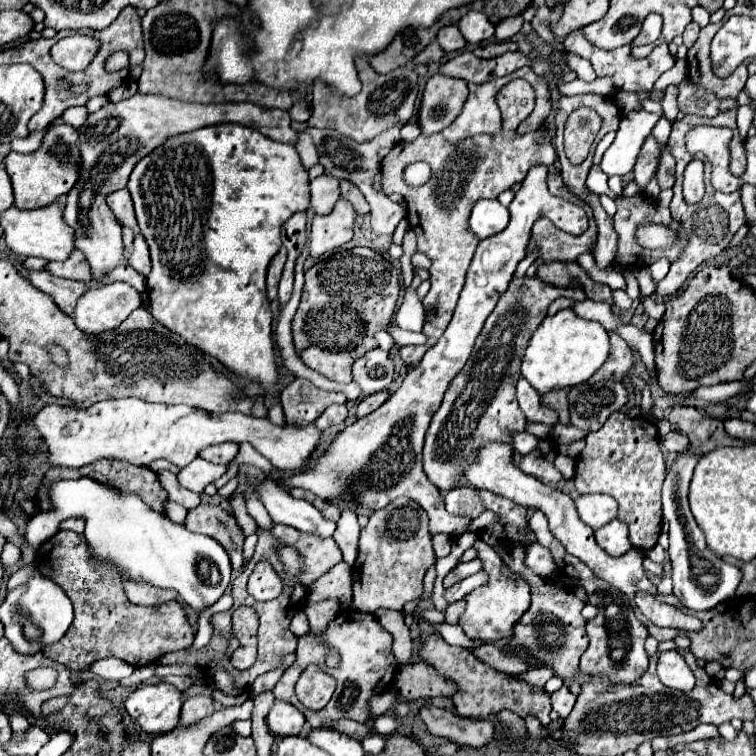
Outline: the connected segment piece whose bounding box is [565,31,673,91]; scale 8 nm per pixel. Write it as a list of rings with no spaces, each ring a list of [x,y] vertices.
[[[573,31],[571,35],[567,35],[565,39],[565,47],[571,51],[571,53],[577,53],[585,59],[591,61],[597,77],[611,77],[613,83],[615,83],[615,89],[625,89],[625,91],[639,91],[639,89],[645,89],[645,91],[651,91],[655,81],[659,79],[659,75],[663,75],[667,69],[673,67],[673,57],[669,53],[669,47],[667,43],[661,43],[657,45],[645,59],[635,59],[629,51],[629,47],[620,47],[616,49],[599,49],[597,45],[589,43],[587,37],[583,35],[583,31]]]

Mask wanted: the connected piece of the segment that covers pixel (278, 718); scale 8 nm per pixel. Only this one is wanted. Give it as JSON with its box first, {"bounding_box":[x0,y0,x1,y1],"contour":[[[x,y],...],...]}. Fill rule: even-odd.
{"bounding_box":[267,699,305,737],"contour":[[[275,699],[273,707],[267,715],[267,727],[271,733],[275,733],[279,737],[299,735],[303,725],[305,725],[305,715],[297,707]]]}

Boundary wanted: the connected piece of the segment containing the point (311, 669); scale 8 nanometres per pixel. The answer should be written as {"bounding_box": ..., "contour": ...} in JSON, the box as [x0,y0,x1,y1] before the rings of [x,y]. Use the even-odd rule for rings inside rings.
{"bounding_box":[295,665,335,711],"contour":[[[309,665],[299,677],[295,686],[295,693],[297,699],[307,709],[319,711],[331,699],[333,689],[335,689],[335,679],[331,679],[331,675],[327,675],[319,667]]]}

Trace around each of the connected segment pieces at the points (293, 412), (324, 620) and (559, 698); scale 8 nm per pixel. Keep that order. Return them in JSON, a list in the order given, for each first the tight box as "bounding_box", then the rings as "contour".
[{"bounding_box":[281,379,347,425],"contour":[[[295,379],[281,391],[281,405],[287,425],[309,425],[329,405],[345,403],[347,397],[335,391],[323,391],[305,379]]]},{"bounding_box":[307,601,339,635],"contour":[[[323,601],[323,603],[309,603],[307,609],[307,619],[311,625],[311,633],[313,635],[323,635],[323,631],[327,629],[327,625],[335,619],[335,615],[339,613],[339,605],[331,603],[331,601]]]},{"bounding_box":[551,685,575,719],"contour":[[[563,685],[559,691],[551,693],[551,705],[553,705],[553,711],[557,711],[561,719],[565,719],[575,705],[575,695],[569,691],[567,685]]]}]

